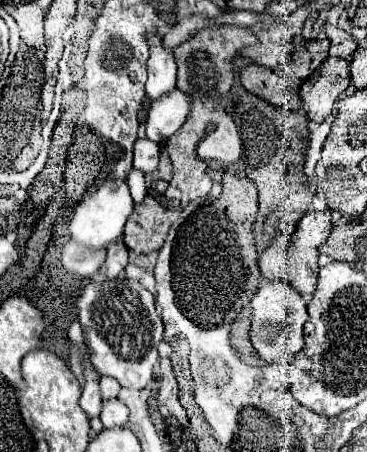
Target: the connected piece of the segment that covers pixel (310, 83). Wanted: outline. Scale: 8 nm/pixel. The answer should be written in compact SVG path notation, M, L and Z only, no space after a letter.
M327 58L299 88L303 108L311 122L323 122L335 108L335 100L349 86L347 62Z

